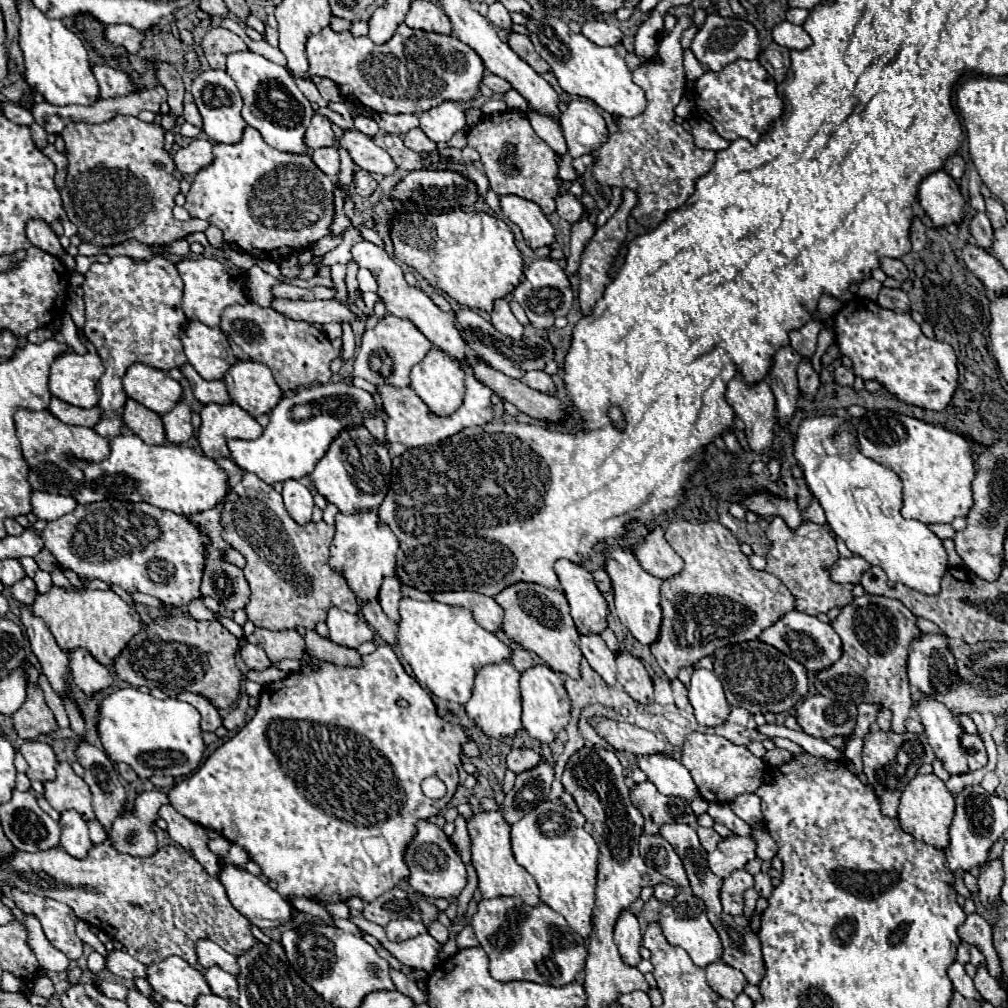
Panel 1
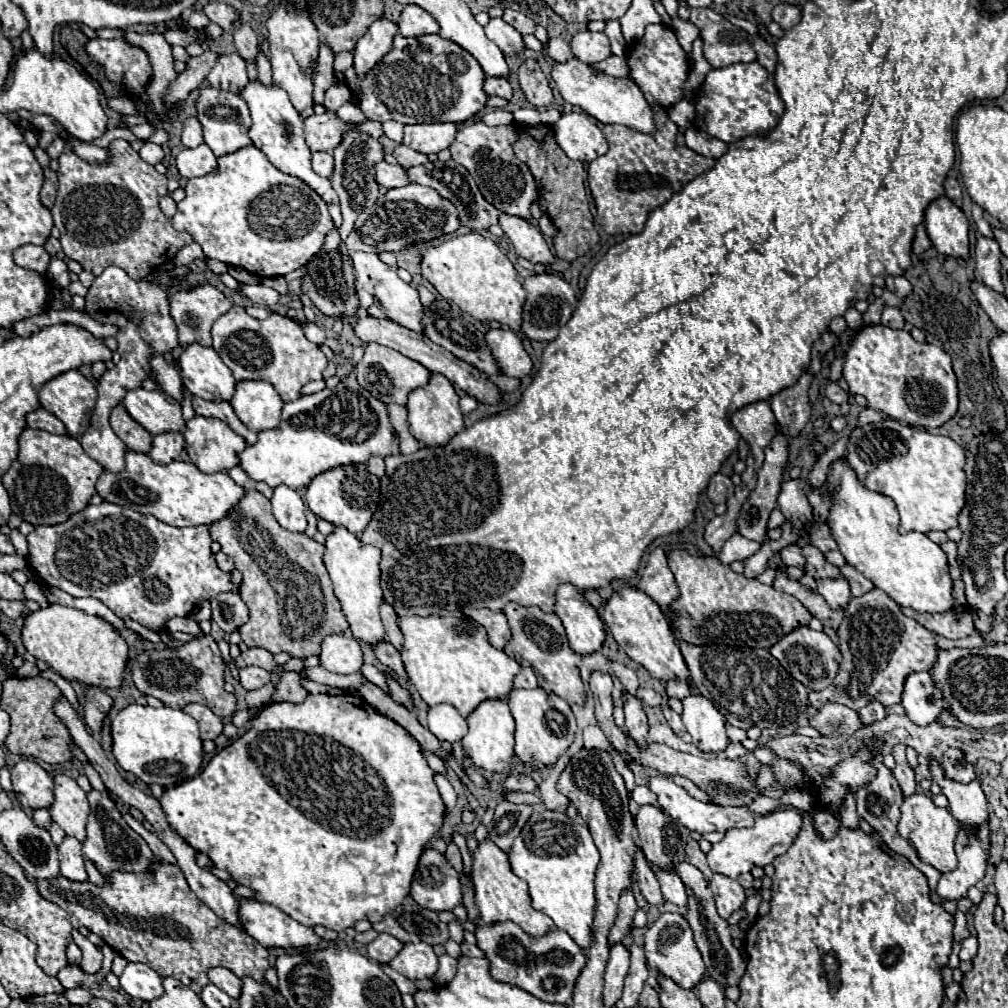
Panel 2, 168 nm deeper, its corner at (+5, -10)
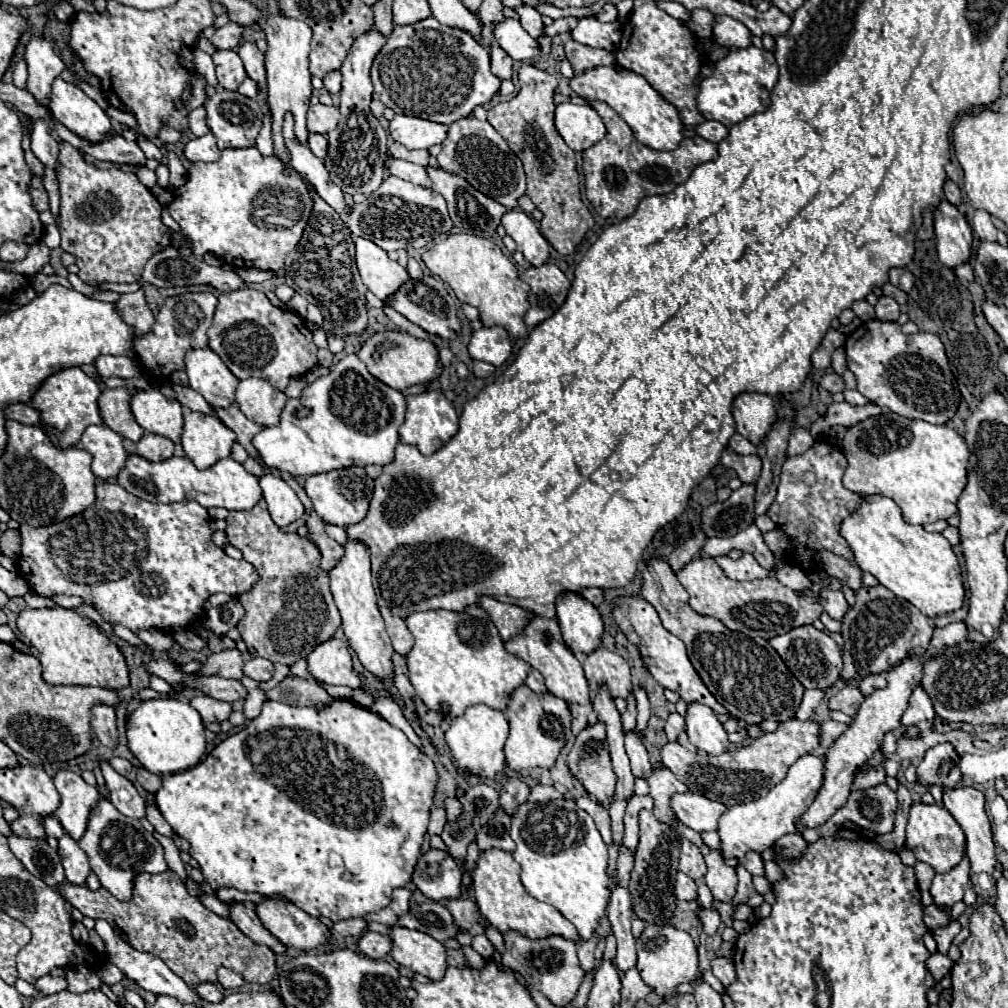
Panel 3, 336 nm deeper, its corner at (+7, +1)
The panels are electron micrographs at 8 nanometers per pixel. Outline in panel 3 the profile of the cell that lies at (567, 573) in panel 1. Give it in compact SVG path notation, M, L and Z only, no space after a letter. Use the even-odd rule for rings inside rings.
M563 593L557 597L557 619L571 651L591 653L599 647L603 635L601 615L579 593Z

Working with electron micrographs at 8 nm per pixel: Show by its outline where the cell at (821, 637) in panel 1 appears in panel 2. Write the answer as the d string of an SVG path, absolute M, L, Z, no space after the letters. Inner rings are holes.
M801 626L797 630L793 630L791 634L787 634L785 638L781 638L781 642L771 646L769 652L781 662L781 666L795 680L799 680L803 686L807 686L815 692L825 690L827 686L833 684L833 680L837 676L837 670L839 670L839 660L841 660L841 652L831 642L831 638L825 632L815 632L807 626Z

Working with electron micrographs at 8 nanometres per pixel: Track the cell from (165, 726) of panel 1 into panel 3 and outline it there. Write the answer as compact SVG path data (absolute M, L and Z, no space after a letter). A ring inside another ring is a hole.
M159 697L141 703L127 717L125 737L129 751L139 759L141 767L155 775L191 769L205 755L205 733L201 715L189 703L171 697Z

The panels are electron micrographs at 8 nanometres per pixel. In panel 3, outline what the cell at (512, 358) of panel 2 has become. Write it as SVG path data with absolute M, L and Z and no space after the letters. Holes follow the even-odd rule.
M483 327L473 333L469 343L469 355L473 359L501 367L513 353L513 345L507 329L503 327Z

